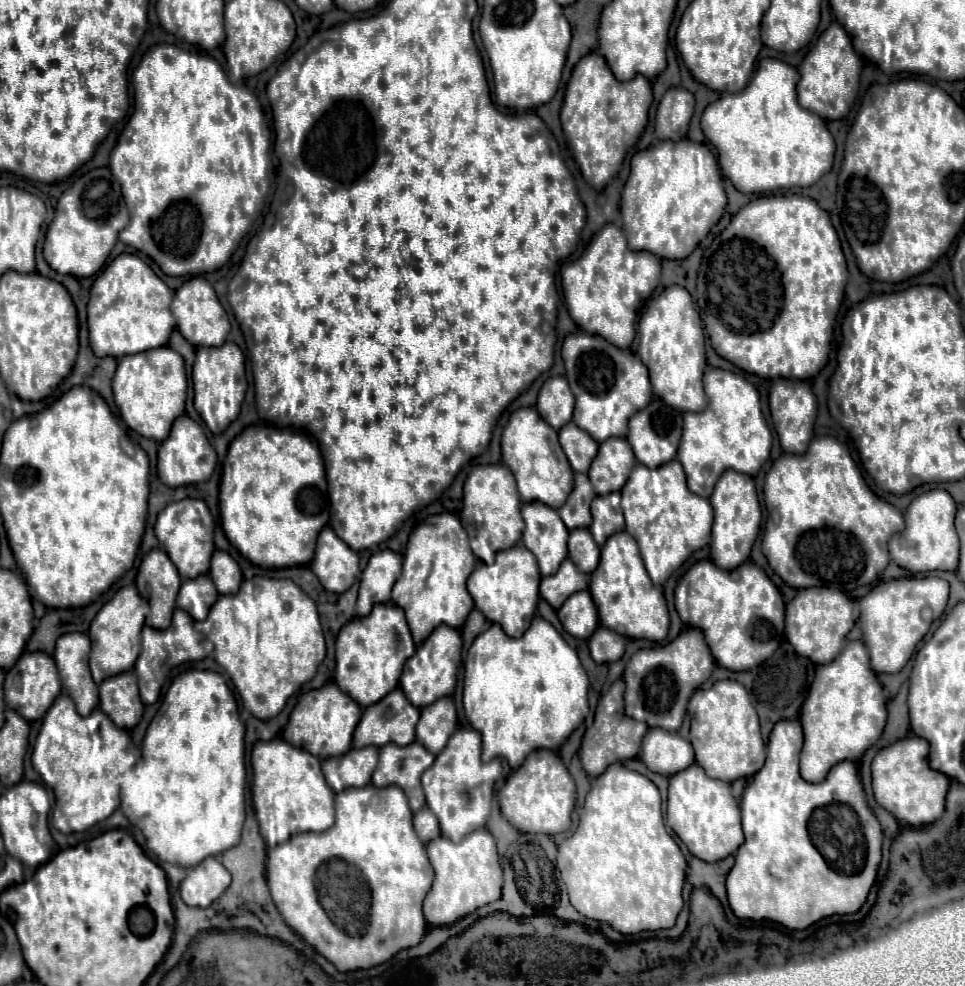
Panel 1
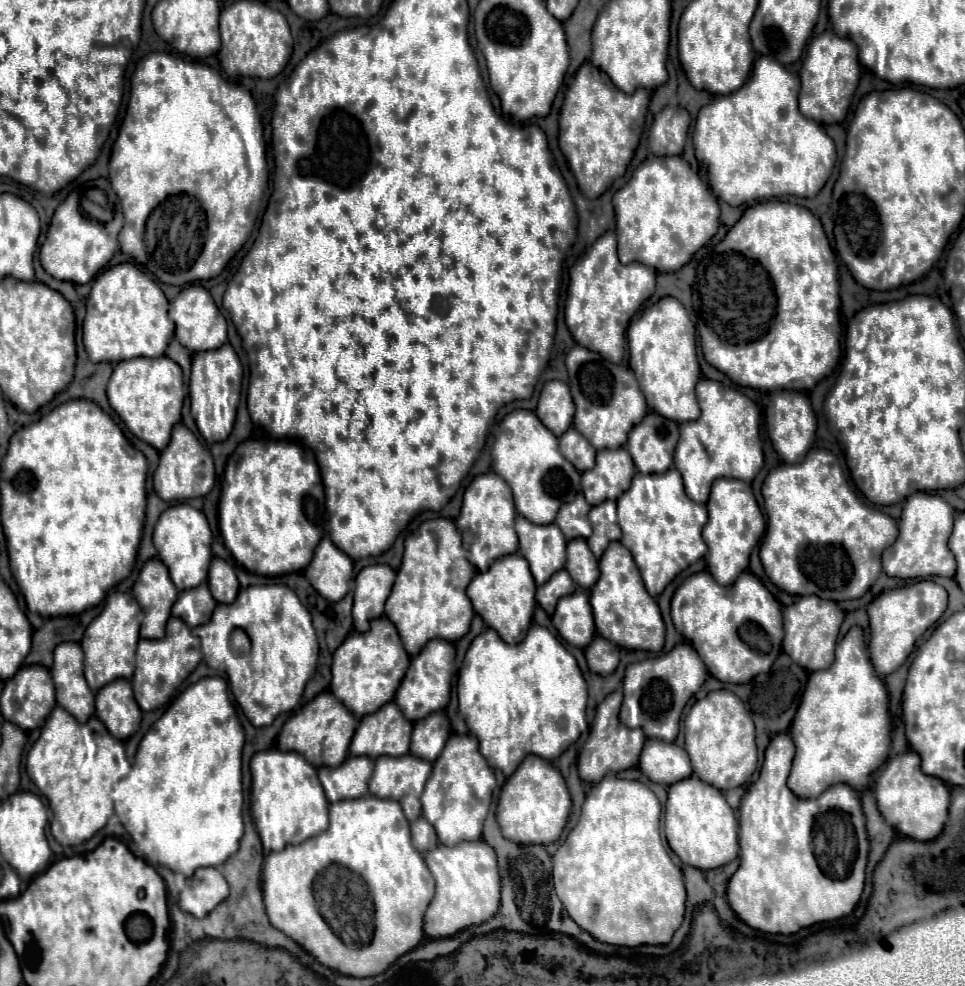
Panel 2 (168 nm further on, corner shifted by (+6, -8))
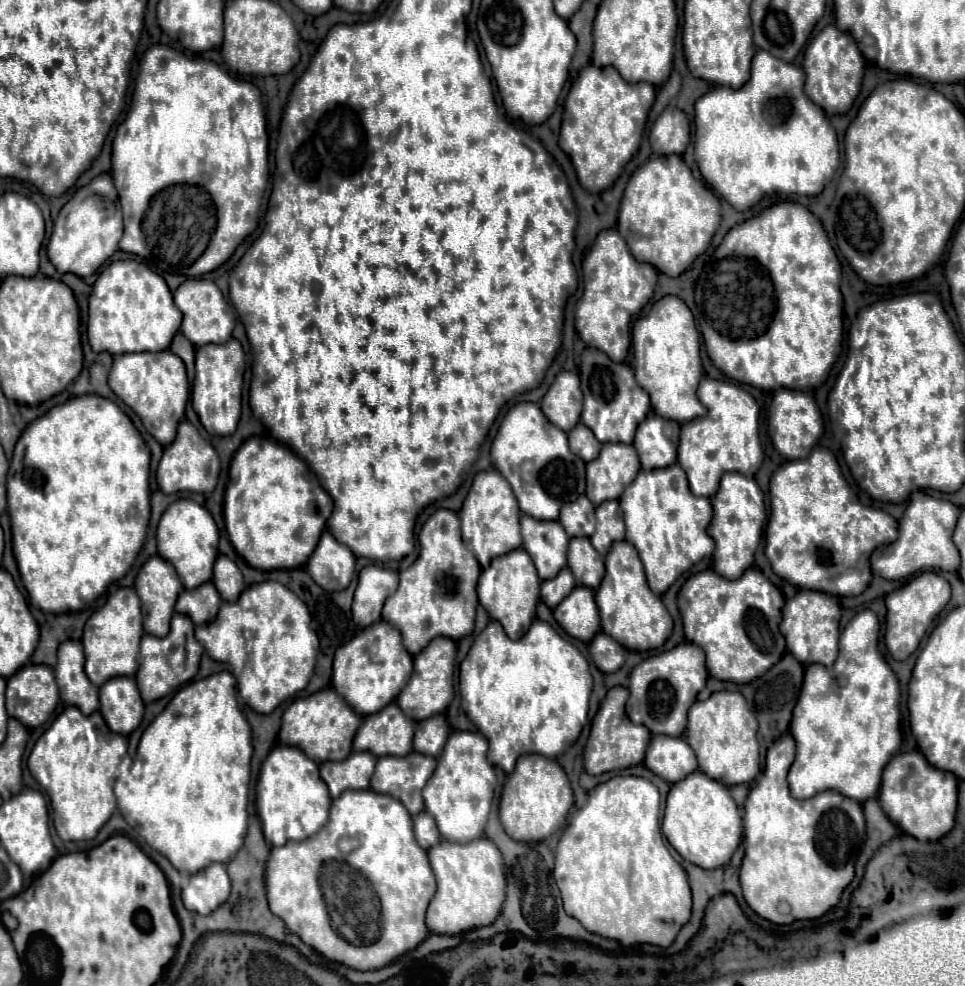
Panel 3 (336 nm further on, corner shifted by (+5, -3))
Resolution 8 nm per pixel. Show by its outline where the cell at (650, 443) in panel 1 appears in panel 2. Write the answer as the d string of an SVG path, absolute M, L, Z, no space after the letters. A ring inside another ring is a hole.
M648 412L646 418L632 428L626 450L630 452L638 472L660 474L672 466L672 456L678 440L678 424Z

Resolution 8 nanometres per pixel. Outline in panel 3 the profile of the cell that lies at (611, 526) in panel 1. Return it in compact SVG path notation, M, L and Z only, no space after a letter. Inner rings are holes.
M607 517L597 521L597 529L591 535L593 547L599 551L599 555L605 555L613 541L623 539L625 535L625 523L621 517Z

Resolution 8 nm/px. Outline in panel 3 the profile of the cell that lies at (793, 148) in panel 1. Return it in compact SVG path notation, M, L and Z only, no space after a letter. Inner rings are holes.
M757 51L751 63L751 79L741 89L715 87L695 103L695 161L709 187L731 207L745 211L765 195L795 193L819 195L839 167L839 143L825 111L803 93L803 69Z

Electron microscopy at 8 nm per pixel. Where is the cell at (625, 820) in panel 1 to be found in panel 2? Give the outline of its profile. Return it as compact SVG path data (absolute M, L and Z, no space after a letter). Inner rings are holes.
M606 776L586 796L578 824L552 856L554 890L580 928L600 942L616 946L668 944L678 930L686 910L682 870L670 860L660 840L660 802L656 794L638 780Z

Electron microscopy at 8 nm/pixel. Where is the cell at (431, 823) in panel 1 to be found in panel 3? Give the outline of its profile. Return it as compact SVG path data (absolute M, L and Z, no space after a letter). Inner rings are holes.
M423 811L413 819L413 827L415 827L415 839L423 849L429 849L433 845L437 845L441 841L439 837L439 829L435 825L435 819Z

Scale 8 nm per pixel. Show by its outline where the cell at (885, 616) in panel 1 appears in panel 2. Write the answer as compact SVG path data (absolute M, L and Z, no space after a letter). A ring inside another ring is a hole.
M922 580L914 582L902 588L886 590L882 592L870 606L868 606L868 616L870 616L870 660L880 676L886 676L894 670L898 670L908 654L914 650L916 640L932 626L938 622L938 618L944 614L948 606L948 592L932 582L932 580Z

